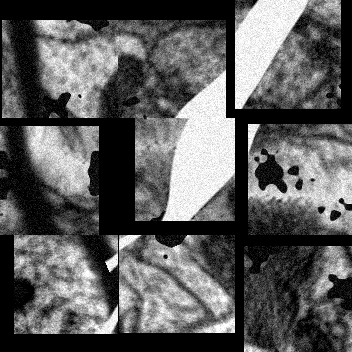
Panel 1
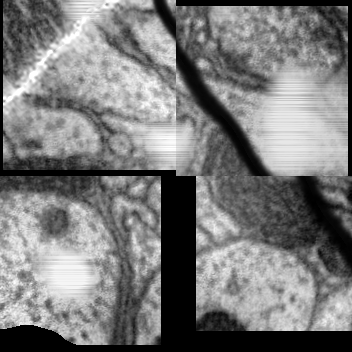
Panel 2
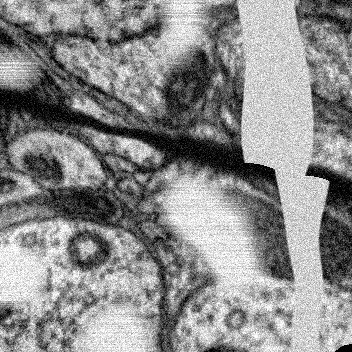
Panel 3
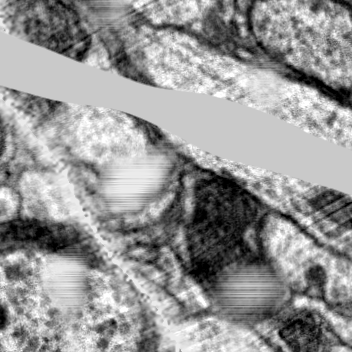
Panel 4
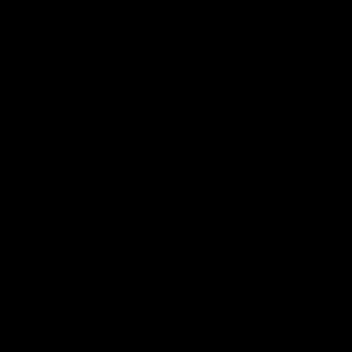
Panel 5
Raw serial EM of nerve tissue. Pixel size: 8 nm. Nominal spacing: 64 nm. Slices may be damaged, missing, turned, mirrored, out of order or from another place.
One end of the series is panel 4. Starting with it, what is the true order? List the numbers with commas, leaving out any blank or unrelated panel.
4, 2, 3, 1

